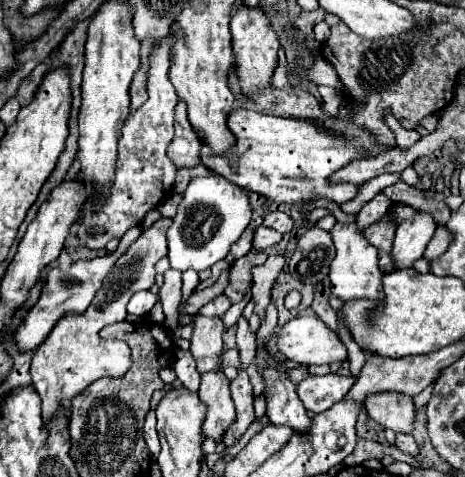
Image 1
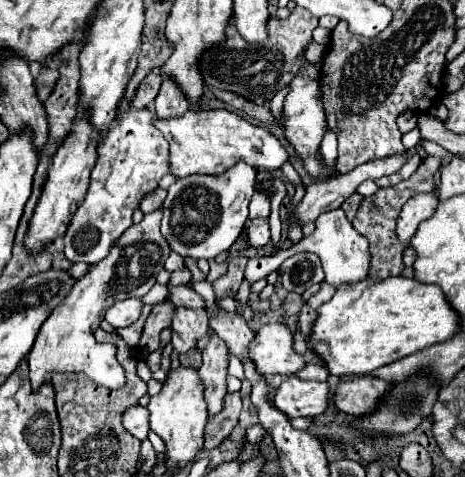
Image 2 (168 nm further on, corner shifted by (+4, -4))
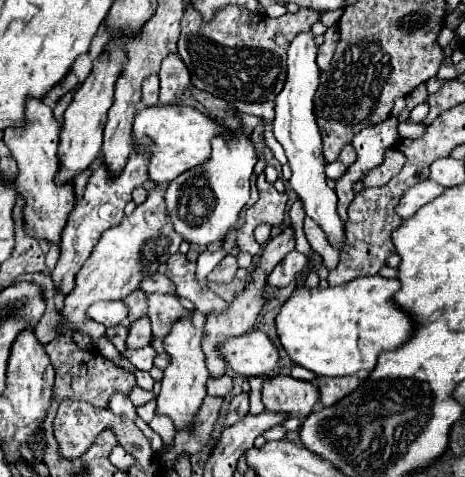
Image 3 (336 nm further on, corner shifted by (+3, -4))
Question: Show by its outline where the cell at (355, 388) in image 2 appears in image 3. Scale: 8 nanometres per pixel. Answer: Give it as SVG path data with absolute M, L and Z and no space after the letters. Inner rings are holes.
M352 374L352 376L338 376L338 378L330 378L330 376L318 376L318 390L322 394L320 402L324 406L332 406L338 400L342 400L344 396L348 396L350 392L354 392L362 382L364 382L364 374Z

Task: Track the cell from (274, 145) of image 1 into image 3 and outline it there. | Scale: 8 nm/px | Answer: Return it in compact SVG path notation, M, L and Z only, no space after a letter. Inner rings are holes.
M172 104L172 106L150 106L136 114L134 120L134 140L140 144L150 142L150 180L156 184L168 184L178 178L182 172L204 164L208 154L212 154L212 138L216 136L232 136L234 132L216 124L210 116L202 114L192 106Z

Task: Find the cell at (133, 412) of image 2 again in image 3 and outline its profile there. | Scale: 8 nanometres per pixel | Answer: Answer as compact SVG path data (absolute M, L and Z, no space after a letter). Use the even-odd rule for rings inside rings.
M114 394L114 396L110 398L110 410L112 410L116 416L124 416L124 418L128 418L128 420L132 420L132 422L138 418L134 404L132 404L130 398L124 396L124 394Z

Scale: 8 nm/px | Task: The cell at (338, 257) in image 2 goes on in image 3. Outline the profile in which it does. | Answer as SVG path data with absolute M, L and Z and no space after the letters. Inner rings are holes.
M300 32L290 48L288 48L288 78L284 90L276 98L276 118L274 118L274 136L284 146L288 164L292 168L290 186L300 196L304 204L304 212L312 218L326 234L328 244L336 252L344 252L346 246L346 228L342 218L338 216L336 192L326 186L326 172L324 172L324 152L322 152L322 134L316 124L314 116L314 96L320 86L320 68L316 64L316 50L314 34Z

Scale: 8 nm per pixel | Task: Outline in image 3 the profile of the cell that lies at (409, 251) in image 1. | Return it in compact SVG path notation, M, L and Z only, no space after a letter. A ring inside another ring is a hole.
M424 180L420 184L416 184L414 188L406 190L404 196L400 198L398 206L396 206L396 214L402 218L402 220L408 220L414 216L414 212L418 208L422 208L424 204L432 202L434 198L438 198L440 194L444 192L444 186L432 182L432 180Z

